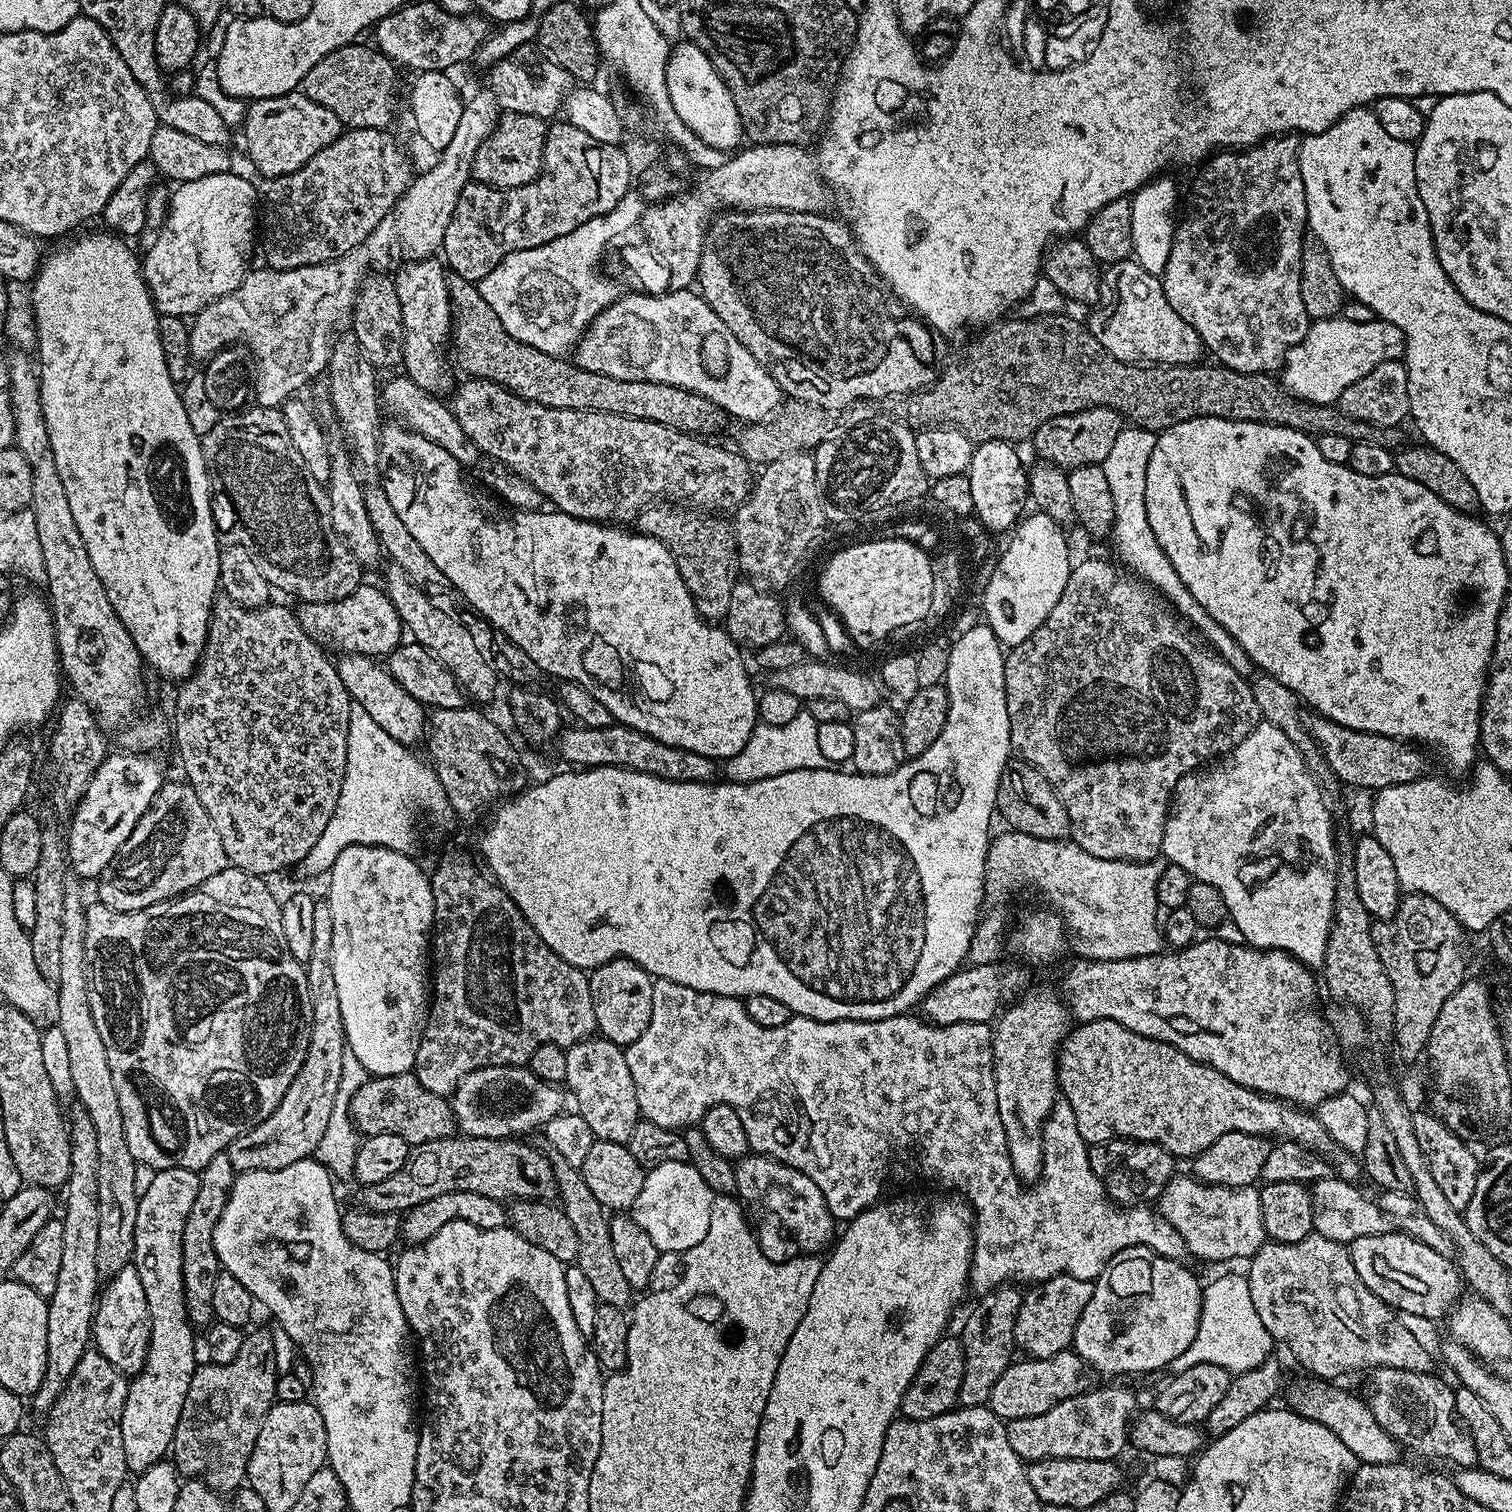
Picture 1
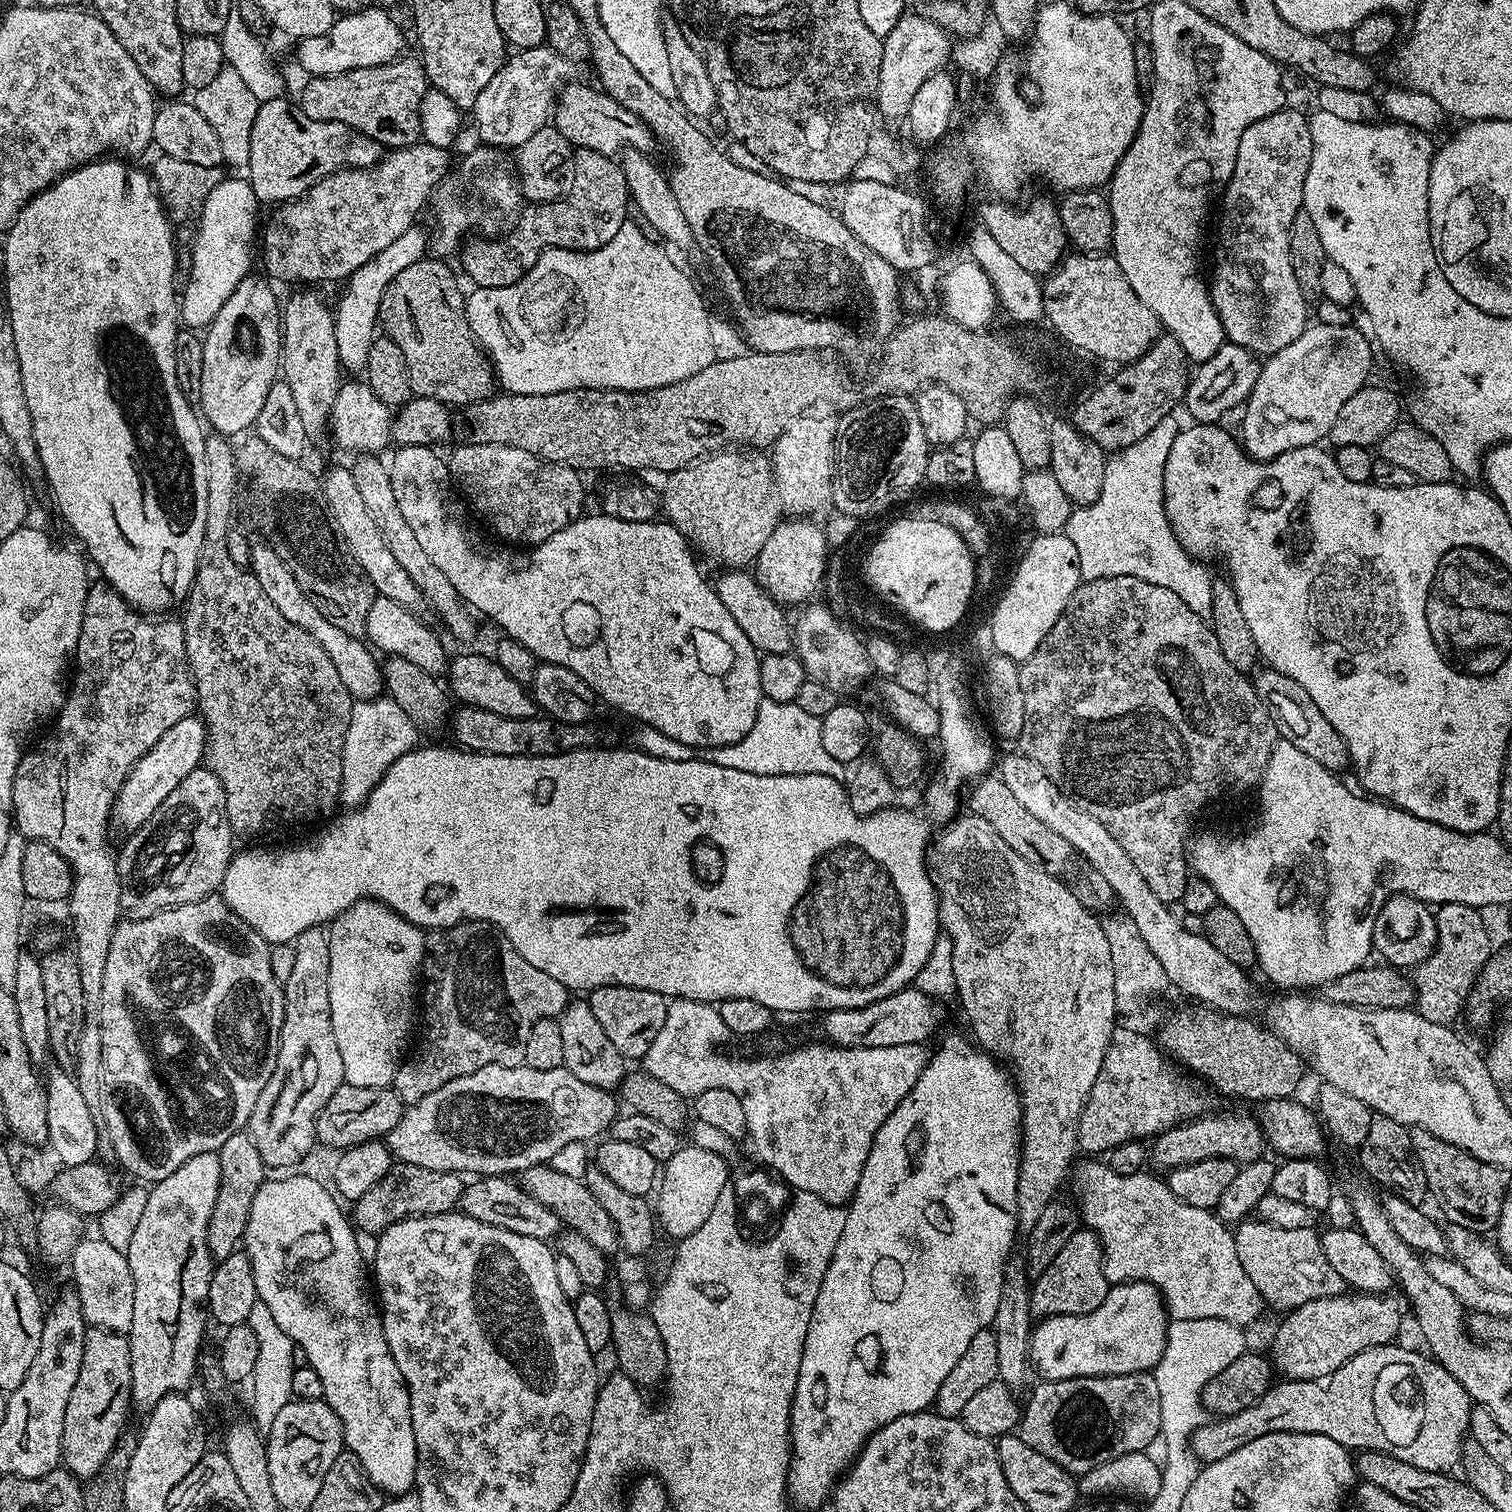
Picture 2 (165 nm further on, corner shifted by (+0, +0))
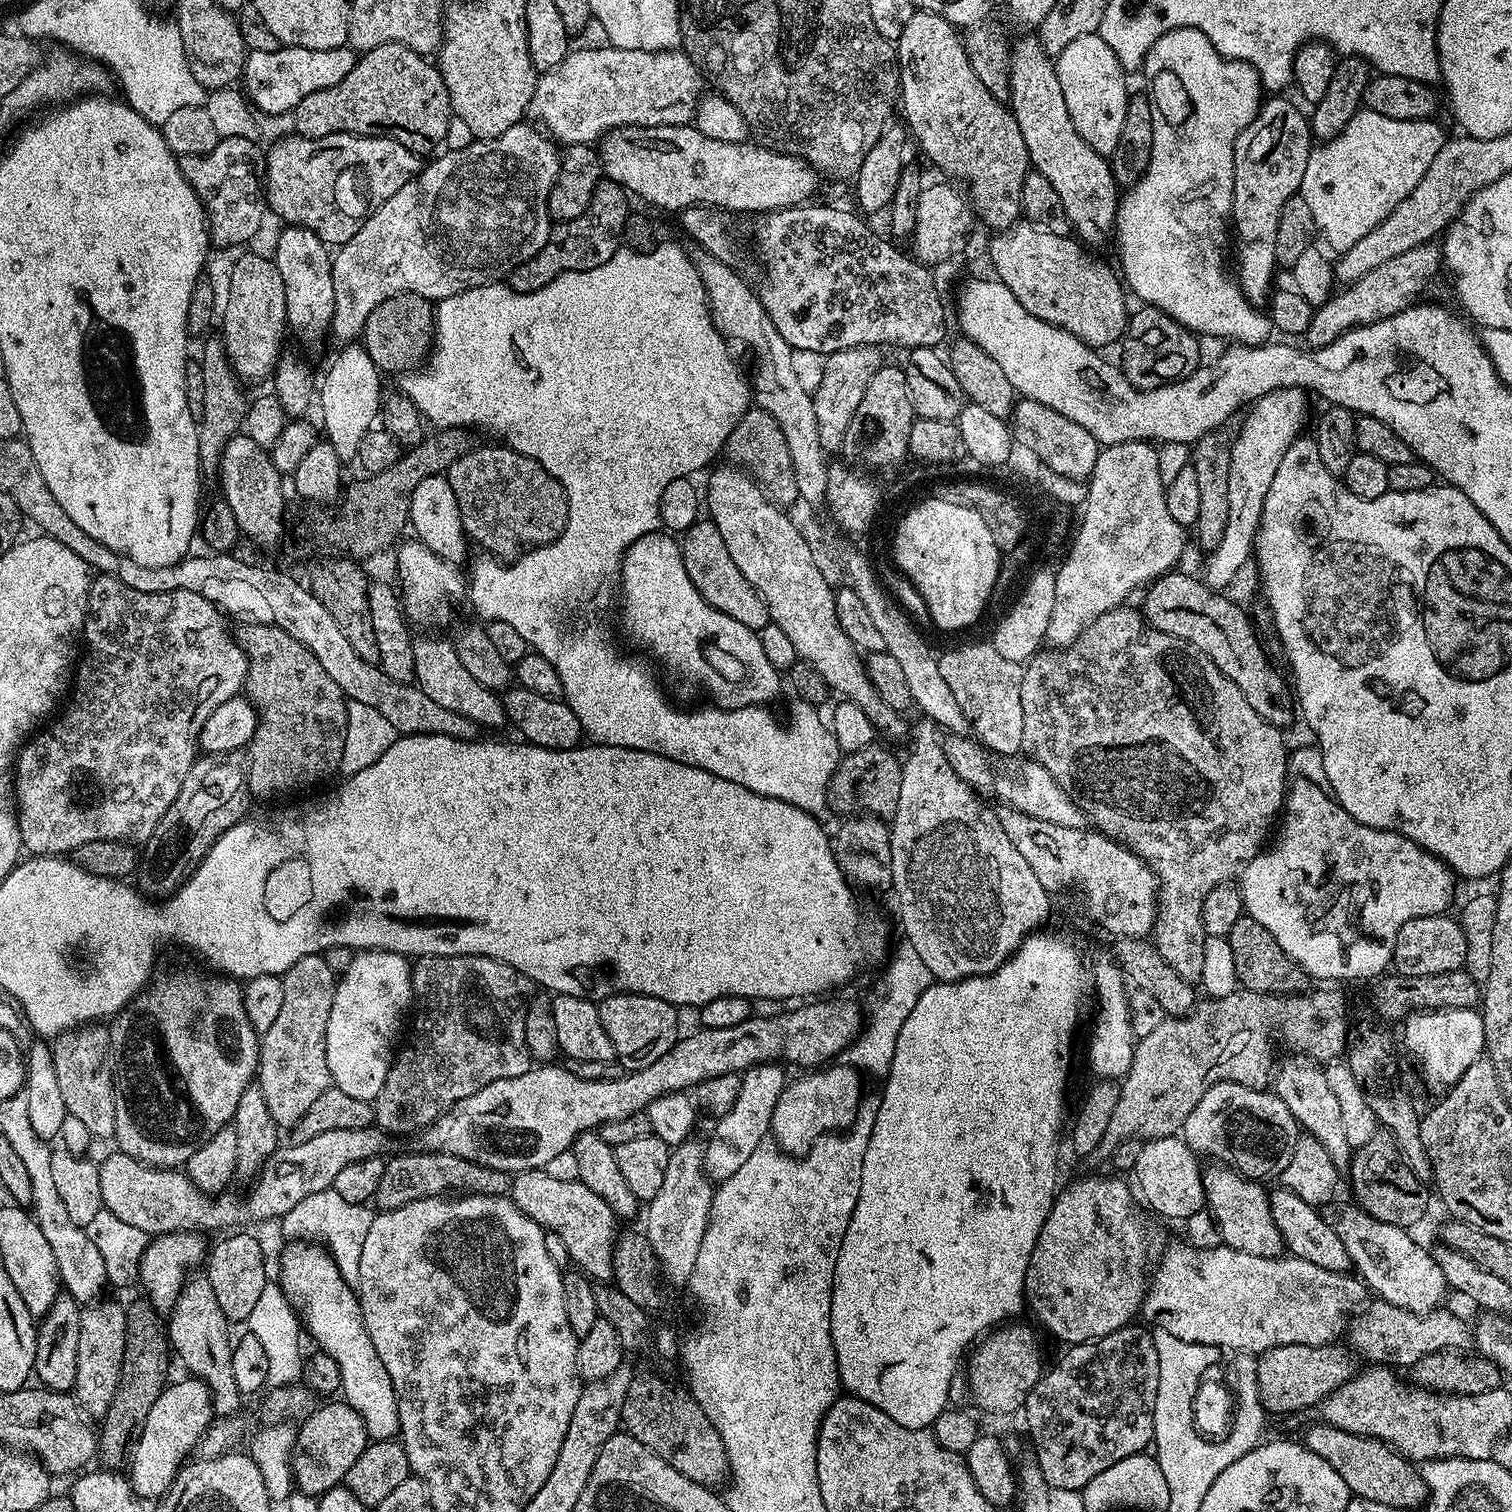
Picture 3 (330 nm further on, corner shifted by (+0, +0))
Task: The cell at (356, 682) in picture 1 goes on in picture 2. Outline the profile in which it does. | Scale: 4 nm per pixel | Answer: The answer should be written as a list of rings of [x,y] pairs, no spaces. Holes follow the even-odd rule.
[[[267,542],[259,543],[251,545],[250,570],[254,578],[258,578],[258,586],[262,586],[266,598],[274,602],[274,607],[288,621],[306,630],[306,634],[310,634],[310,638],[314,638],[314,642],[318,642],[318,646],[326,650],[330,662],[334,662],[334,670],[338,670],[338,678],[342,680],[342,686],[346,686],[346,690],[352,697],[356,700],[375,700],[379,697],[385,691],[385,686],[381,661],[379,659],[376,661],[377,653],[361,637],[346,634],[346,630],[342,630],[342,626],[329,618],[302,590],[302,586],[298,586],[294,574],[290,574],[290,570],[284,565],[282,558],[278,558],[276,551]]]

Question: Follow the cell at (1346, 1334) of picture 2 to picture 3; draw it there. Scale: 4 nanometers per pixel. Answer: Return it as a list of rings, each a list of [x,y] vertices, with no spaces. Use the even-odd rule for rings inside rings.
[[[1374,1300],[1365,1307],[1364,1313],[1357,1315],[1350,1324],[1347,1336],[1350,1340],[1349,1347],[1359,1356],[1362,1355],[1368,1359],[1369,1363],[1382,1366],[1405,1366],[1411,1368],[1422,1358],[1442,1350],[1464,1350],[1467,1344],[1471,1343],[1471,1327],[1454,1313],[1444,1310],[1445,1308],[1433,1309],[1429,1312],[1418,1313],[1407,1309],[1402,1309],[1396,1305],[1381,1300]]]

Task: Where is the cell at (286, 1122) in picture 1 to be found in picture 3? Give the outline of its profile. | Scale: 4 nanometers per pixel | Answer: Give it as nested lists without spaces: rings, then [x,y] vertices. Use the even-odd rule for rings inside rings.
[[[323,955],[303,956],[283,977],[286,995],[282,998],[282,1010],[278,1010],[274,1026],[262,1034],[260,1041],[258,1087],[276,1125],[288,1130],[310,1110],[318,1094],[332,1084],[326,1062],[326,1022],[330,1006],[334,1006],[338,973],[326,966]]]

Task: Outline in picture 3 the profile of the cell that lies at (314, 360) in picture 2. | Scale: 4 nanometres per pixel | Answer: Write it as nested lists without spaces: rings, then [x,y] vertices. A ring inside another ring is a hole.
[[[297,224],[281,227],[276,240],[274,259],[278,274],[282,274],[282,286],[286,286],[287,327],[296,336],[301,336],[308,344],[316,344],[323,336],[329,335],[334,314],[334,278],[332,277],[332,257],[329,245]]]

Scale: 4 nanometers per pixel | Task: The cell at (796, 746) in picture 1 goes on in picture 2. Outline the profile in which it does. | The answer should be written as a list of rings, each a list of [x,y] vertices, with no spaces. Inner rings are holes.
[[[765,699],[759,706],[754,727],[746,738],[728,747],[707,749],[704,756],[719,768],[743,770],[752,774],[791,776],[818,773],[839,781],[843,781],[846,776],[846,766],[826,752],[821,717],[806,713],[796,703],[784,704]],[[769,712],[774,715],[770,720]],[[793,714],[798,716],[798,720],[790,719]]]

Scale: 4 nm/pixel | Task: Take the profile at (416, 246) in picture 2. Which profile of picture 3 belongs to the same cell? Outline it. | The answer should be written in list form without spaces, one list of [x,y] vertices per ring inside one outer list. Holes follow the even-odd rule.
[[[353,342],[341,347],[329,366],[324,382],[318,388],[318,408],[324,422],[327,443],[332,444],[341,463],[357,459],[357,446],[368,429],[373,427],[382,410],[382,374],[363,345]]]

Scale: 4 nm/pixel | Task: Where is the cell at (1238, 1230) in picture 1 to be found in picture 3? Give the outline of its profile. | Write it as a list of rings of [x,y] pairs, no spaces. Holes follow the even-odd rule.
[[[1354,1202],[1340,1205],[1330,1218],[1330,1223],[1342,1241],[1342,1246],[1350,1256],[1352,1268],[1363,1280],[1365,1287],[1375,1294],[1381,1301],[1407,1309],[1412,1312],[1425,1313],[1437,1309],[1448,1287],[1442,1275],[1442,1270],[1434,1262],[1431,1251],[1418,1244],[1407,1229],[1391,1226],[1390,1223],[1378,1222],[1373,1216],[1362,1211],[1360,1206]]]

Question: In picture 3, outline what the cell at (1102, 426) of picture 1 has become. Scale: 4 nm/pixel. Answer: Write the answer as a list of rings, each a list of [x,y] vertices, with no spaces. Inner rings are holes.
[[[1140,306],[1131,313],[1128,326],[1124,329],[1124,377],[1135,388],[1157,388],[1163,384],[1171,384],[1195,372],[1201,367],[1200,344],[1197,333],[1182,327],[1170,314],[1157,308]]]

